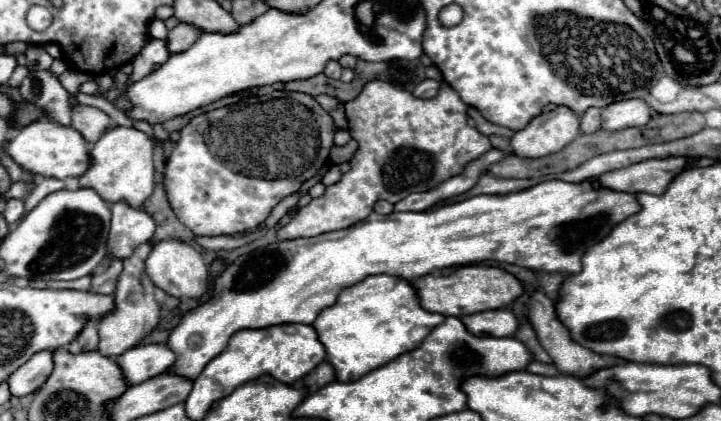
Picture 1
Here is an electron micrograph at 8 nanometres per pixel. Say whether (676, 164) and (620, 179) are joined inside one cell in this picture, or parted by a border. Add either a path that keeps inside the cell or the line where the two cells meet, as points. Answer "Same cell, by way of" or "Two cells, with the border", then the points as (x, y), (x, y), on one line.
Same cell, by way of (664, 166)

